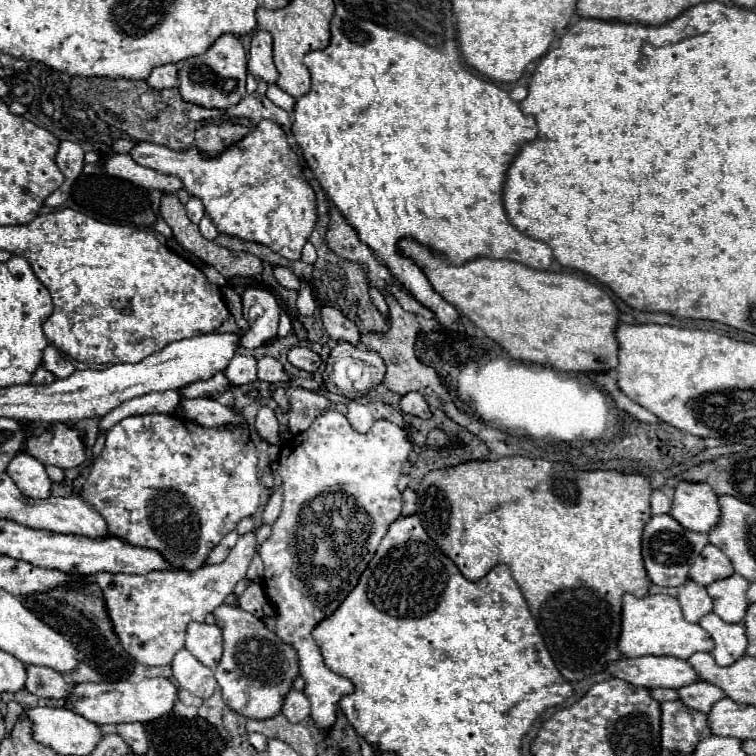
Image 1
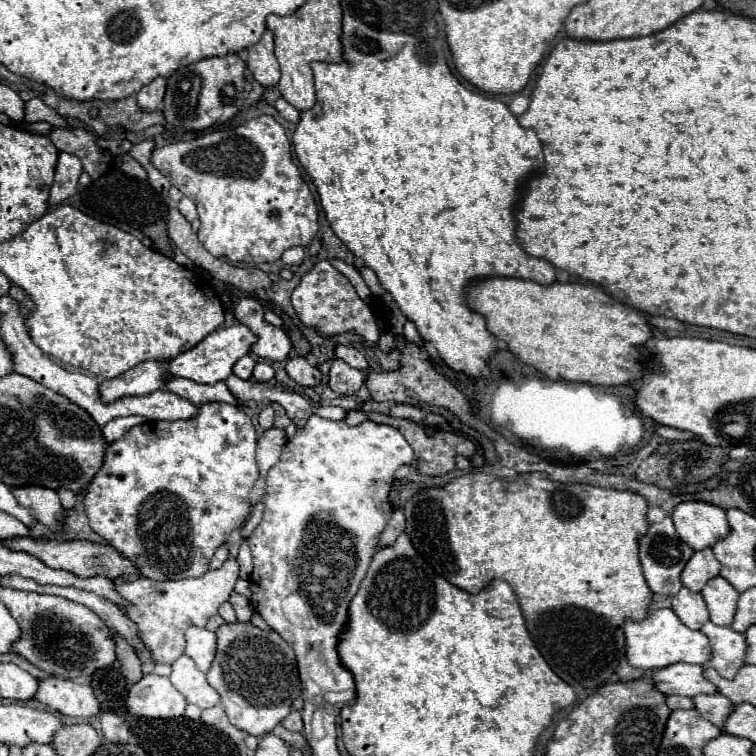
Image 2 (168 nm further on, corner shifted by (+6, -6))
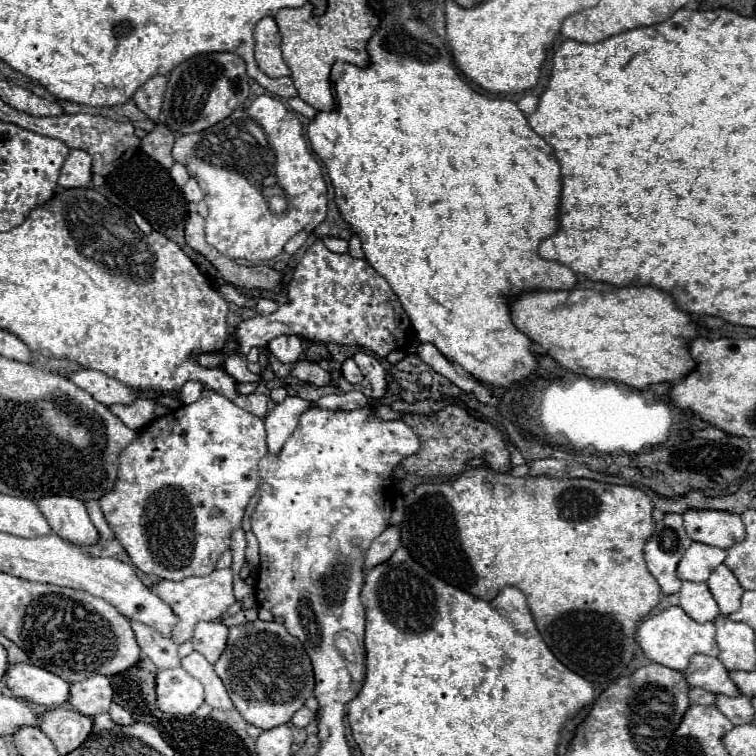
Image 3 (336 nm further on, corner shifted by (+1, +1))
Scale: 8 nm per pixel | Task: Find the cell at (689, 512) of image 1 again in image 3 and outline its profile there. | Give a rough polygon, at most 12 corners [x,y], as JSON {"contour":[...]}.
{"contour":[[691,509],[691,541],[729,549],[745,539],[741,515]]}

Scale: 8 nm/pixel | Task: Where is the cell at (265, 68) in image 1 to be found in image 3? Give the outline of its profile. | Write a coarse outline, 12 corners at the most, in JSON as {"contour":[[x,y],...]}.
{"contour":[[273,17],[255,25],[255,61],[269,77],[289,75]]}

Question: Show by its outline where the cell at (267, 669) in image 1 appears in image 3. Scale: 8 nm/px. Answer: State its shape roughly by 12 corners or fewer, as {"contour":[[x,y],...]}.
{"contour":[[285,625],[229,627],[215,663],[259,729],[313,695],[311,659]]}

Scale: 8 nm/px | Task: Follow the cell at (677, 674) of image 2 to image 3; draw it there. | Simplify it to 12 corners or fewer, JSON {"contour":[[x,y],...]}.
{"contour":[[695,655],[685,677],[691,687],[741,695],[717,657]]}

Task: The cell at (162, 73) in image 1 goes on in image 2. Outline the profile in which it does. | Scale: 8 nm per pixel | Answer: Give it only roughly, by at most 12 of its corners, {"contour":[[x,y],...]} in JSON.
{"contour":[[166,78],[146,84],[136,102],[144,112],[160,106],[166,92]]}

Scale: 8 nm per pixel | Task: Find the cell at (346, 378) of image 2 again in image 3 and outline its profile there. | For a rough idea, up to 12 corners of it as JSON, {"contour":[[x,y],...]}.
{"contour":[[353,359],[343,363],[343,377],[349,383],[357,385],[363,381],[359,371]]}

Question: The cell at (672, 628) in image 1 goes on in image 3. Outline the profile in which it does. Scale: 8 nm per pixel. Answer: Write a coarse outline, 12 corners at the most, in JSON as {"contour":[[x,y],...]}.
{"contour":[[681,607],[645,619],[647,659],[685,671],[691,657],[719,655],[715,625]]}

